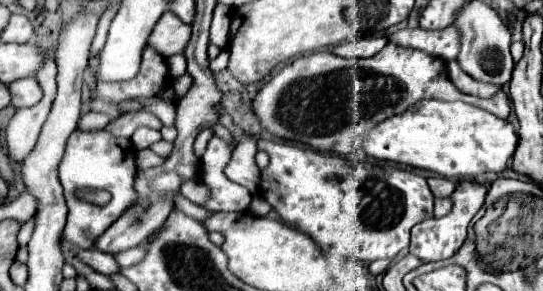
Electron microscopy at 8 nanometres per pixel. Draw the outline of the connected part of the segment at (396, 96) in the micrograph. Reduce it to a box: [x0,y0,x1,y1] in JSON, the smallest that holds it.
[253,42,511,156]

